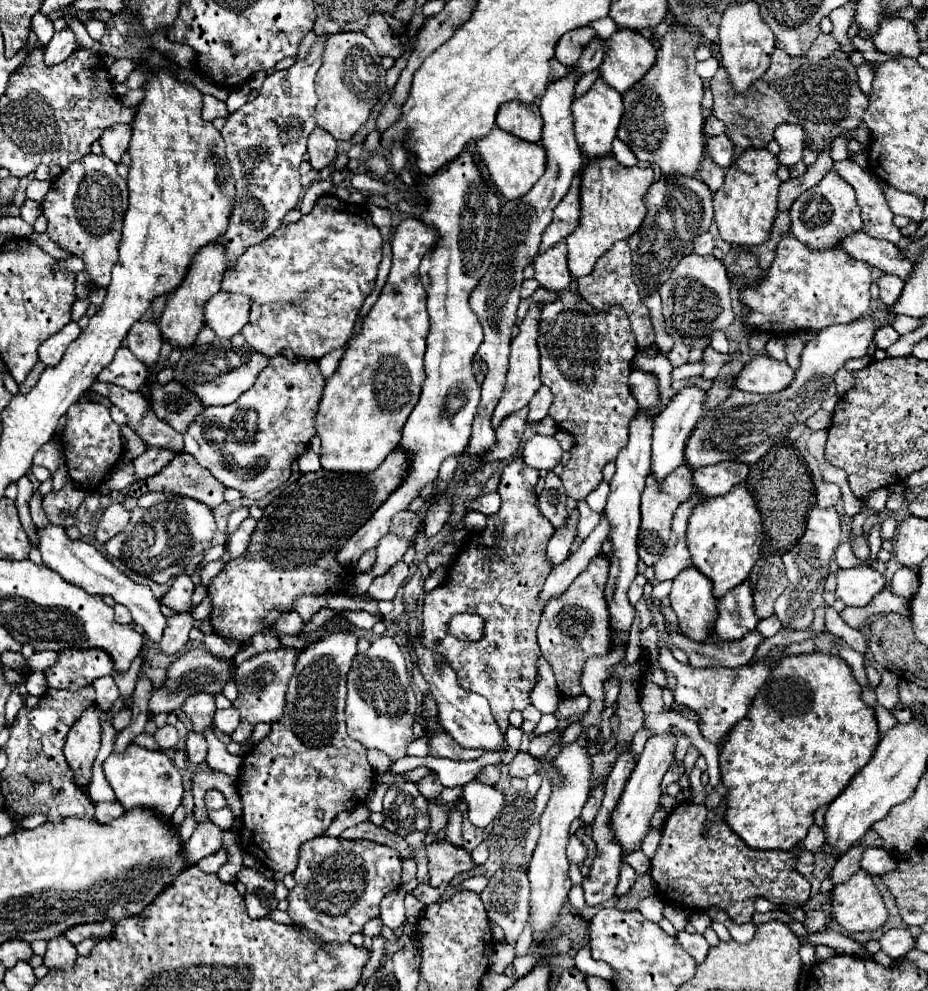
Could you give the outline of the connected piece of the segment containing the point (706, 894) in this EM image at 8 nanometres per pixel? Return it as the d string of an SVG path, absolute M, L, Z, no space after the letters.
M721 800L717 808L715 822L711 822L709 830L705 830L707 824L707 806L705 804L693 804L693 802L679 802L677 808L669 814L665 820L663 832L661 832L660 845L651 859L649 874L657 884L659 898L665 904L673 904L677 908L685 910L707 910L707 908L719 908L723 910L733 922L747 924L751 922L755 914L755 898L765 898L773 904L791 904L801 906L805 900L809 900L811 884L805 876L801 876L793 864L797 864L797 852L795 850L755 850L749 848L725 822L725 800Z

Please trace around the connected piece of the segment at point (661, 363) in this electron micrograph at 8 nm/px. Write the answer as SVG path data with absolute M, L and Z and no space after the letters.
M637 352L635 360L633 360L633 368L645 370L645 372L653 372L658 377L659 392L662 396L662 407L666 407L676 391L671 386L671 373L673 366L663 354L655 356L655 358L647 358L641 352Z

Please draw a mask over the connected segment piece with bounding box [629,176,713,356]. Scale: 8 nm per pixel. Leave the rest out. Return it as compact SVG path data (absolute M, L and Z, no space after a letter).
M661 176L647 192L647 218L641 228L635 232L635 238L629 240L633 250L633 280L639 288L641 300L651 312L651 322L655 328L655 346L667 356L673 348L673 340L663 332L663 314L659 286L669 280L673 268L681 262L683 256L693 252L695 236L709 230L713 222L713 196L709 188L689 176Z

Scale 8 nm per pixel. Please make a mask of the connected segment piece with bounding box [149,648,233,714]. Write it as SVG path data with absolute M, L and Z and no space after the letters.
M195 648L179 656L169 668L169 678L163 688L153 688L153 696L149 700L149 712L159 714L159 712L175 712L177 708L183 706L185 698L197 692L209 692L209 694L219 694L223 692L225 684L233 680L233 660L221 660L213 656L211 652L203 652L203 648Z

